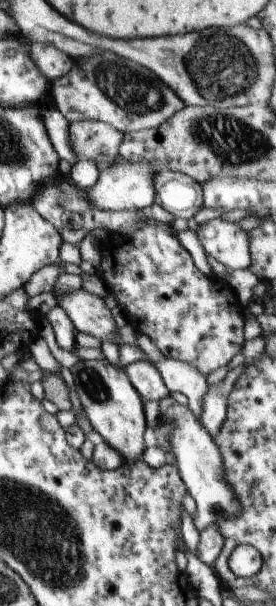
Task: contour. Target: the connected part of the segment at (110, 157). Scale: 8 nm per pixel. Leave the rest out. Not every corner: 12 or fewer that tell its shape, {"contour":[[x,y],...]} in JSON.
{"contour":[[108,122],[69,124],[70,146],[99,168],[119,159],[123,133]]}

